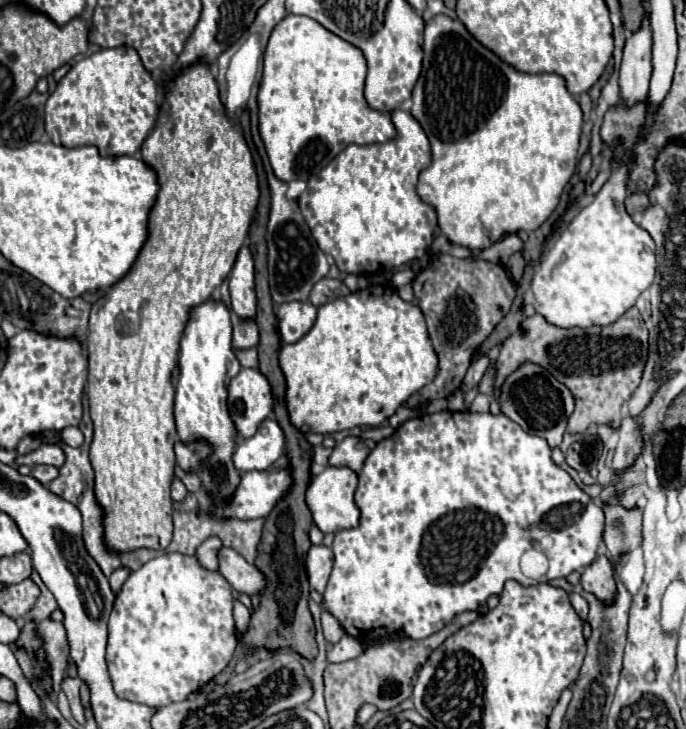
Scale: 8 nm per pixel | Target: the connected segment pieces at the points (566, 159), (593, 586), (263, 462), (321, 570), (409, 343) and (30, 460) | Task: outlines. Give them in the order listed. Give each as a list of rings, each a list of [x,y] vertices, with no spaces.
[[[437,14],[433,16],[427,24],[425,24],[425,44],[423,44],[423,68],[421,68],[421,76],[415,82],[415,88],[411,92],[411,116],[421,124],[421,128],[425,130],[429,142],[431,142],[431,164],[421,170],[419,174],[419,182],[417,182],[417,192],[419,196],[429,202],[431,206],[435,206],[437,210],[437,218],[439,218],[439,228],[441,232],[459,246],[467,246],[467,248],[489,248],[493,242],[497,242],[505,232],[513,234],[517,230],[525,230],[525,232],[533,232],[537,230],[557,208],[559,198],[569,182],[569,178],[575,172],[577,166],[577,152],[579,152],[579,138],[581,138],[581,126],[583,126],[583,112],[579,102],[575,100],[575,96],[567,90],[565,80],[559,74],[525,74],[519,72],[517,68],[513,68],[511,64],[503,62],[495,52],[491,52],[489,48],[485,48],[467,28],[459,18],[449,18],[445,14]]]
[[[599,556],[593,564],[589,564],[581,576],[583,590],[591,592],[603,604],[611,604],[617,596],[617,586],[613,578],[613,568],[605,556]]]
[[[271,416],[259,426],[257,434],[253,434],[251,438],[243,438],[237,444],[233,462],[239,472],[267,470],[283,454],[283,450],[285,450],[285,434],[279,422]]]
[[[323,544],[311,546],[305,564],[307,564],[307,576],[309,576],[311,588],[315,588],[317,592],[323,592],[327,586],[327,580],[331,576],[331,568],[333,568],[331,548],[327,548]]]
[[[369,286],[365,290],[353,292],[349,296],[337,298],[333,302],[327,302],[327,304],[319,306],[319,314],[317,314],[317,320],[315,320],[313,328],[299,342],[281,346],[279,364],[281,364],[281,370],[283,370],[285,380],[287,380],[287,408],[289,408],[291,422],[293,422],[295,428],[303,430],[303,434],[309,434],[309,432],[331,434],[331,432],[341,432],[341,430],[349,430],[349,428],[355,428],[355,426],[379,426],[391,414],[395,414],[395,410],[403,402],[407,402],[407,398],[411,394],[421,390],[425,384],[433,382],[433,378],[437,376],[437,352],[431,346],[431,338],[429,338],[429,332],[427,332],[427,326],[425,326],[423,312],[419,310],[419,306],[399,298],[399,294],[393,288],[385,288],[385,286]]]
[[[41,444],[37,450],[19,456],[17,464],[27,464],[31,468],[37,464],[51,464],[59,468],[63,464],[63,450],[59,448],[59,444]]]

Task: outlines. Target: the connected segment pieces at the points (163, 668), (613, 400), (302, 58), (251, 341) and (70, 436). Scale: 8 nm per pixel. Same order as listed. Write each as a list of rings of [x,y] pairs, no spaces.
[[[163,554],[139,570],[131,572],[109,618],[107,666],[119,698],[145,706],[167,706],[199,692],[231,662],[237,646],[237,630],[233,620],[233,590],[219,572],[205,570],[195,556]]]
[[[629,308],[617,322],[609,326],[591,326],[591,328],[559,328],[549,324],[541,314],[535,314],[531,318],[525,318],[501,346],[501,354],[497,358],[497,382],[499,388],[503,384],[503,378],[515,370],[515,366],[521,366],[523,362],[535,362],[543,368],[547,368],[559,382],[563,382],[575,396],[575,410],[569,418],[569,432],[585,432],[589,424],[613,424],[619,426],[621,422],[621,406],[625,400],[631,398],[631,394],[637,390],[641,382],[643,368],[647,364],[647,350],[649,350],[649,332],[643,324],[643,318],[637,308]]]
[[[287,14],[271,32],[271,38],[267,42],[265,54],[263,54],[263,78],[261,78],[261,86],[259,86],[259,132],[269,156],[269,162],[273,166],[273,172],[277,178],[283,178],[283,182],[291,182],[291,180],[307,180],[311,174],[317,174],[319,170],[323,170],[323,166],[327,166],[327,162],[331,162],[331,158],[335,158],[335,154],[339,154],[345,146],[349,144],[373,144],[373,142],[387,142],[393,140],[397,136],[397,130],[391,122],[391,112],[379,112],[375,108],[371,108],[363,96],[363,86],[365,86],[365,74],[367,74],[367,60],[363,56],[363,52],[349,44],[347,40],[339,38],[337,34],[329,32],[327,28],[323,28],[319,22],[315,22],[309,16],[295,16],[295,14]]]
[[[237,318],[233,324],[233,346],[235,348],[253,348],[259,342],[257,324],[253,318],[241,320]]]
[[[73,426],[61,432],[61,440],[67,442],[69,446],[81,446],[83,444],[81,442],[81,434],[79,434],[79,428],[73,428]]]

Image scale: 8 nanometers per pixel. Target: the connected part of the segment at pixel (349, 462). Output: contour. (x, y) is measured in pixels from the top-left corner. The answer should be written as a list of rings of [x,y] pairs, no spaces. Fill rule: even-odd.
[[[347,436],[341,444],[337,444],[333,448],[329,464],[331,466],[347,466],[355,472],[361,472],[367,454],[369,454],[367,440],[361,440],[357,436]]]

